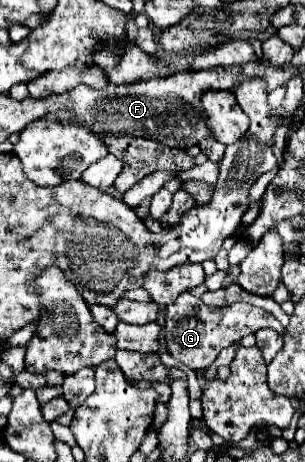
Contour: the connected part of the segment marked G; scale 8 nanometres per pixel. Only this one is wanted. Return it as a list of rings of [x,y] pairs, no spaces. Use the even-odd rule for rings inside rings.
[[[184,293],[180,299],[176,299],[176,303],[166,307],[168,353],[190,369],[204,369],[212,365],[224,347],[262,328],[274,329],[281,335],[285,333],[285,327],[273,315],[246,302],[236,302],[230,307],[208,307],[202,303],[202,299]]]

